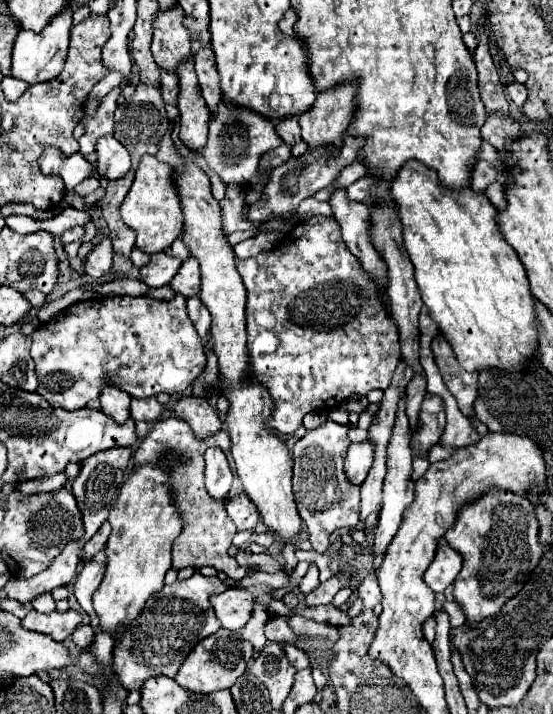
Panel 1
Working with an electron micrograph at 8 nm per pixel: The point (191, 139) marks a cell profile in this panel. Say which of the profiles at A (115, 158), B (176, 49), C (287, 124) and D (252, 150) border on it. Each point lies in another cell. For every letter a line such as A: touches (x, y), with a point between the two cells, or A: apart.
A: apart
B: touches (182, 61)
C: apart
D: touches (207, 131)

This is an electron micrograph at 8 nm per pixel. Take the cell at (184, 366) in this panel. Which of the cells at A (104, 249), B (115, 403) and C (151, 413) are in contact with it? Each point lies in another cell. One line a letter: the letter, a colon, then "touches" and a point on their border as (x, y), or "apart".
A: apart
B: touches (115, 387)
C: touches (143, 397)

